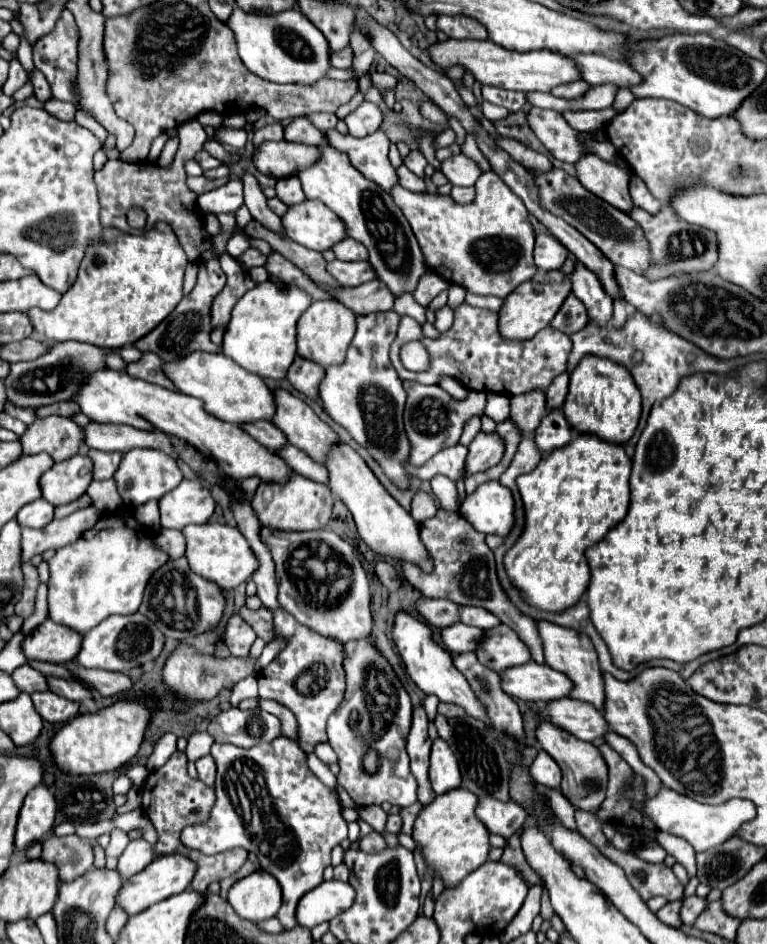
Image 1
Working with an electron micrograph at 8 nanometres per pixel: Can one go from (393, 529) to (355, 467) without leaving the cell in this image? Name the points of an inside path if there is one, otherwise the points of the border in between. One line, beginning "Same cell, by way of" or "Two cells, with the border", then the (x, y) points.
Same cell, by way of (376, 498)

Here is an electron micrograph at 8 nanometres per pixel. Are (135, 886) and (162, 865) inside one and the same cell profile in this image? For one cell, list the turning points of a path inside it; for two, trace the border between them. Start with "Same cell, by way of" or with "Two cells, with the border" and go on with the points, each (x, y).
Same cell, by way of (156, 885)

